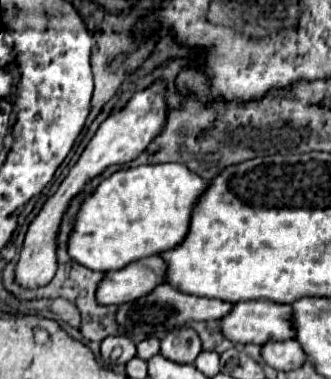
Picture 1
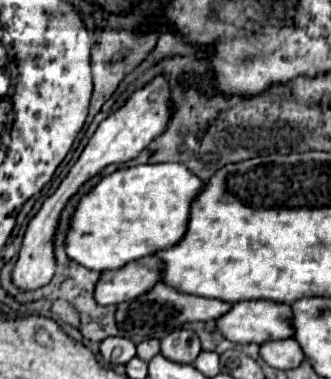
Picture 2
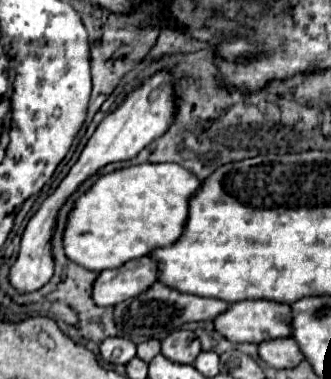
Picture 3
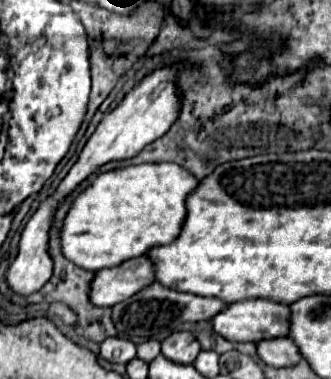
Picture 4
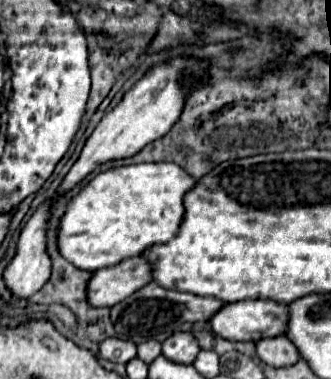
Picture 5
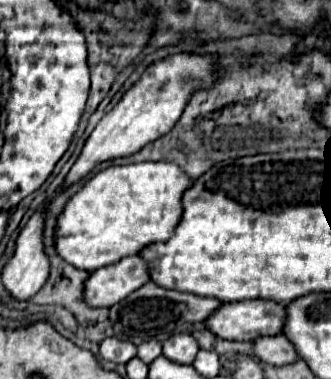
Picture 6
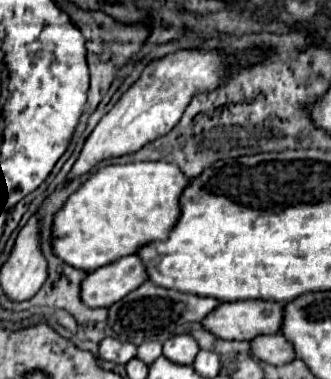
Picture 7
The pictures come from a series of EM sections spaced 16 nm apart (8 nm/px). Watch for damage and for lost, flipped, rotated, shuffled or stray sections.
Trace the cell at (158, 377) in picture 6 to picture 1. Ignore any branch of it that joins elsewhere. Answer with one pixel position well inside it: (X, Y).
(180, 378)

